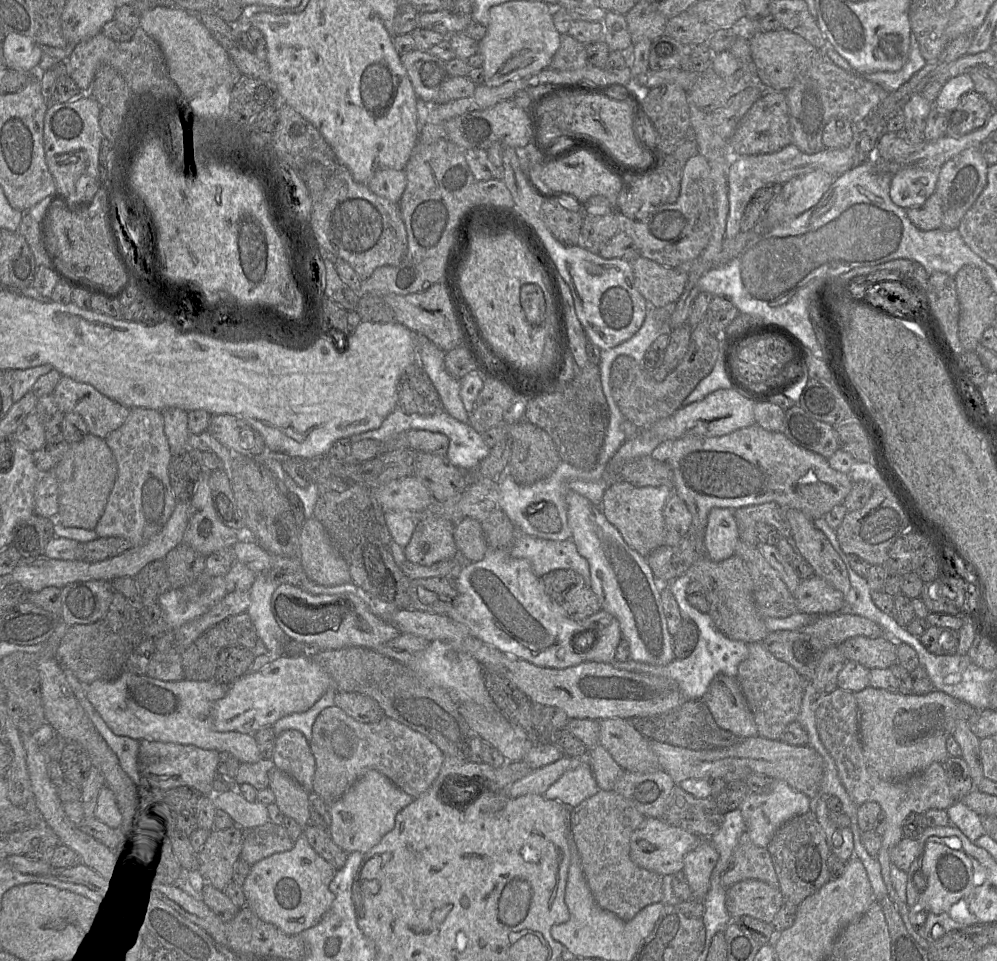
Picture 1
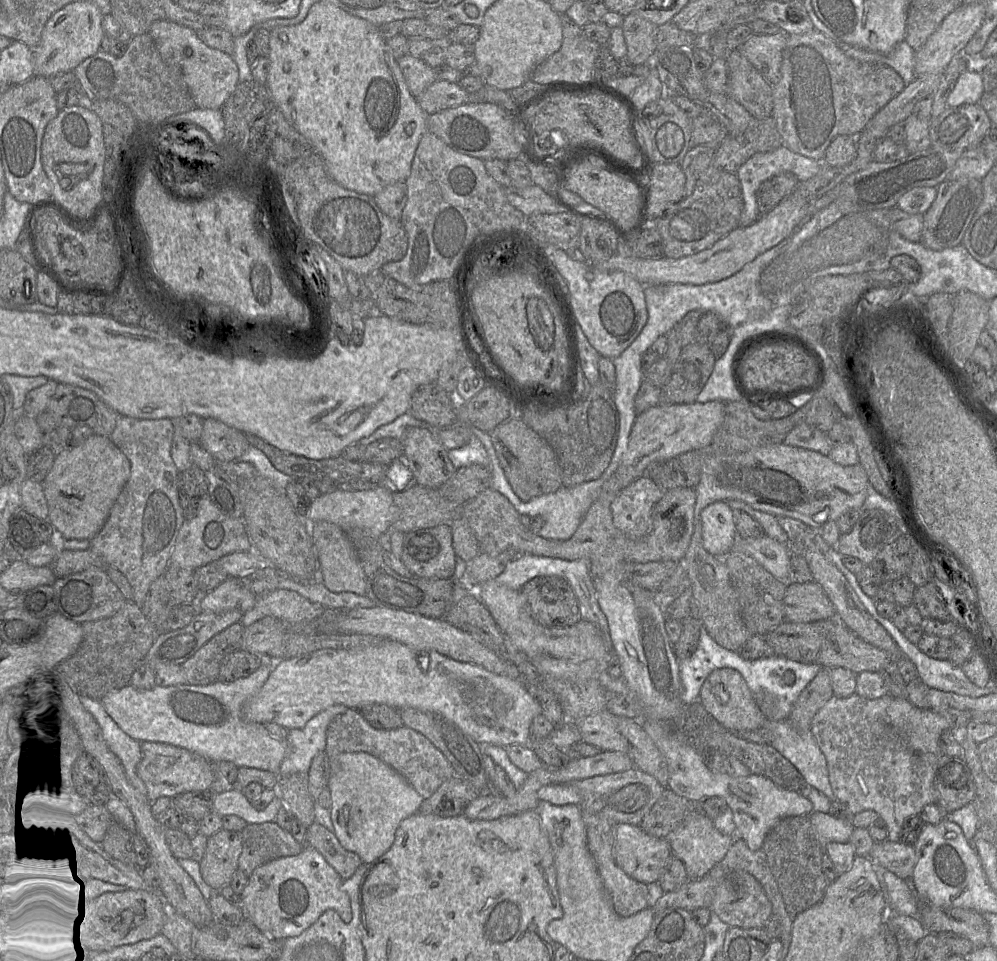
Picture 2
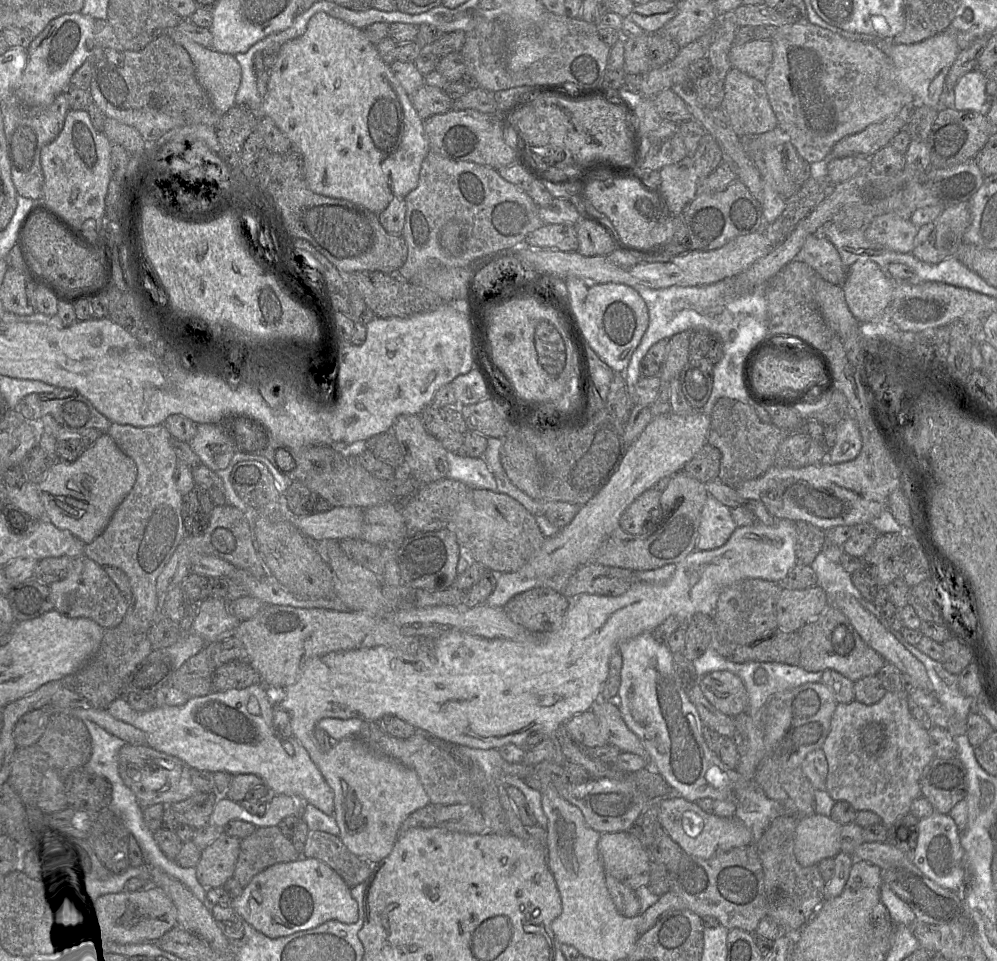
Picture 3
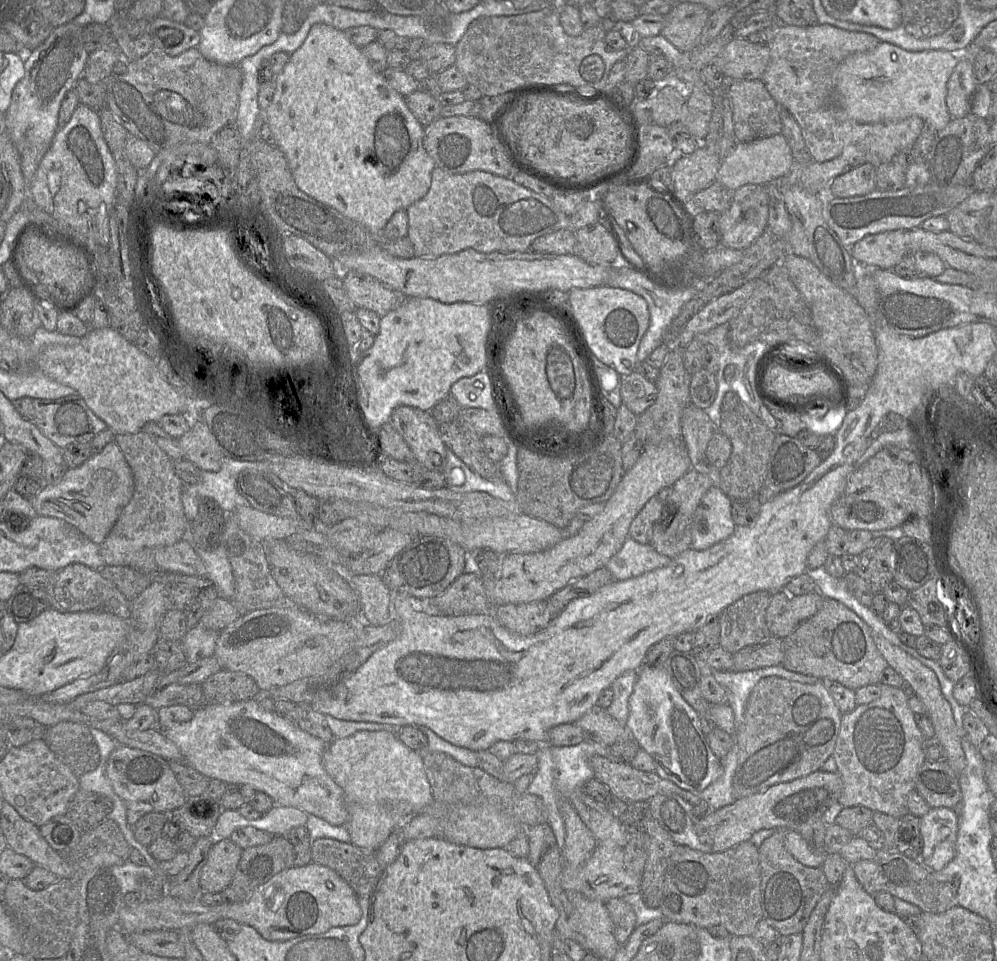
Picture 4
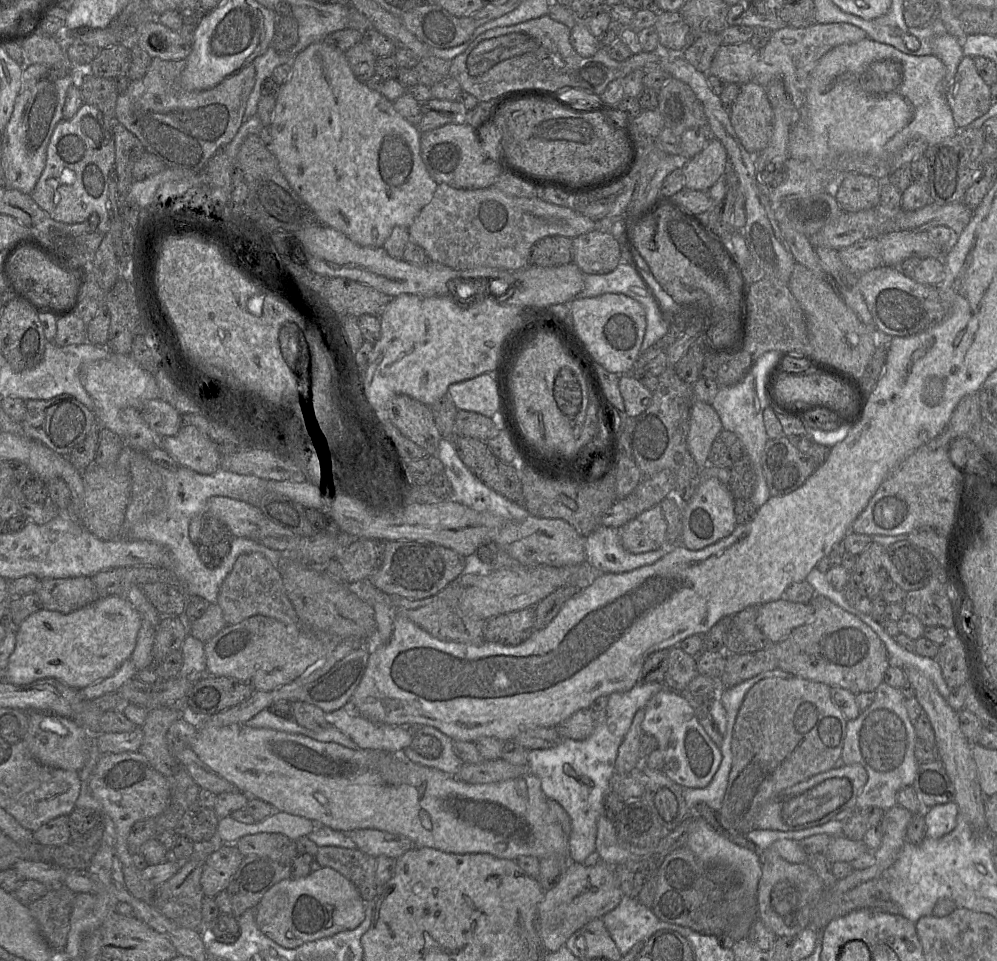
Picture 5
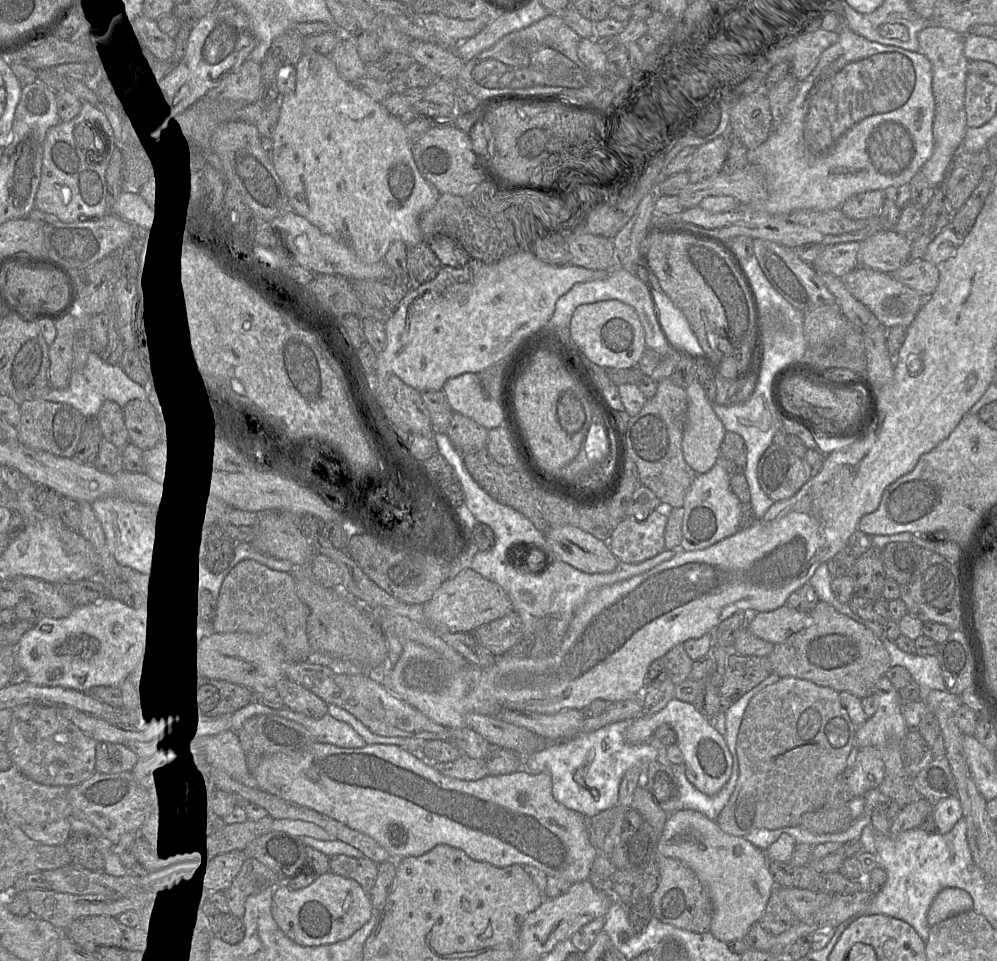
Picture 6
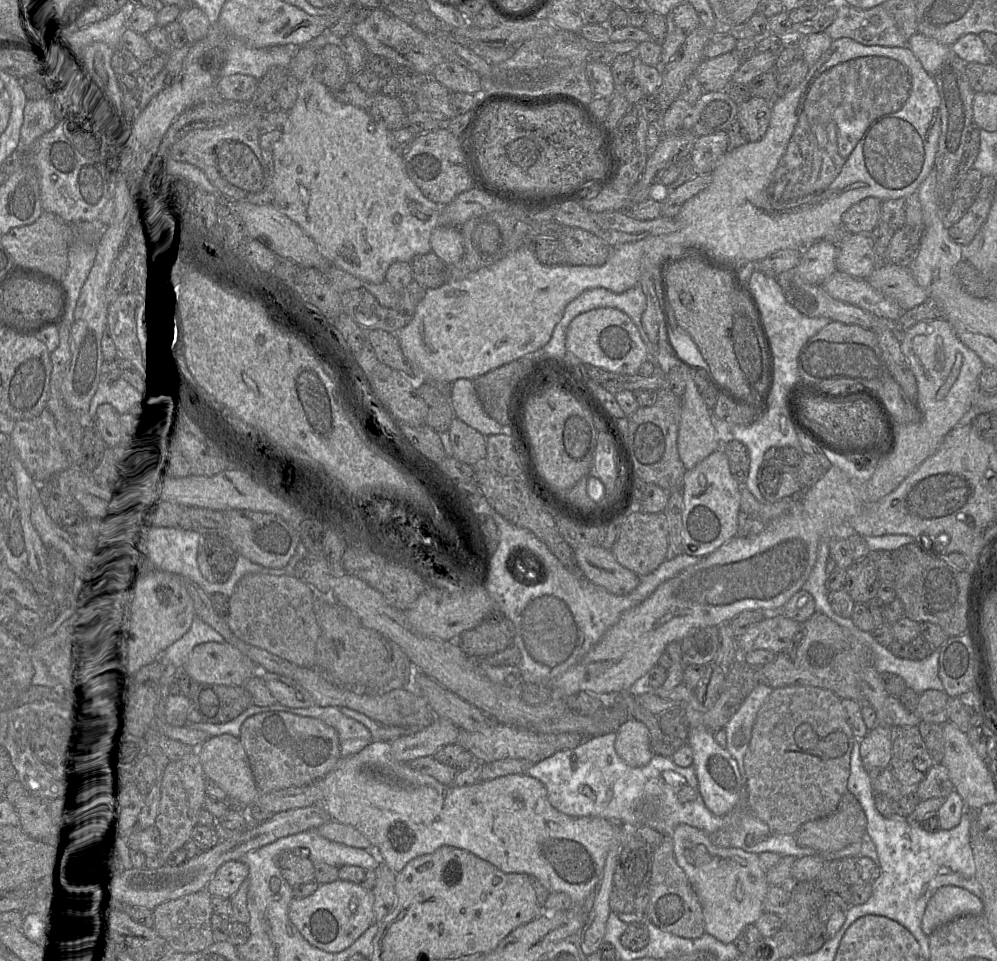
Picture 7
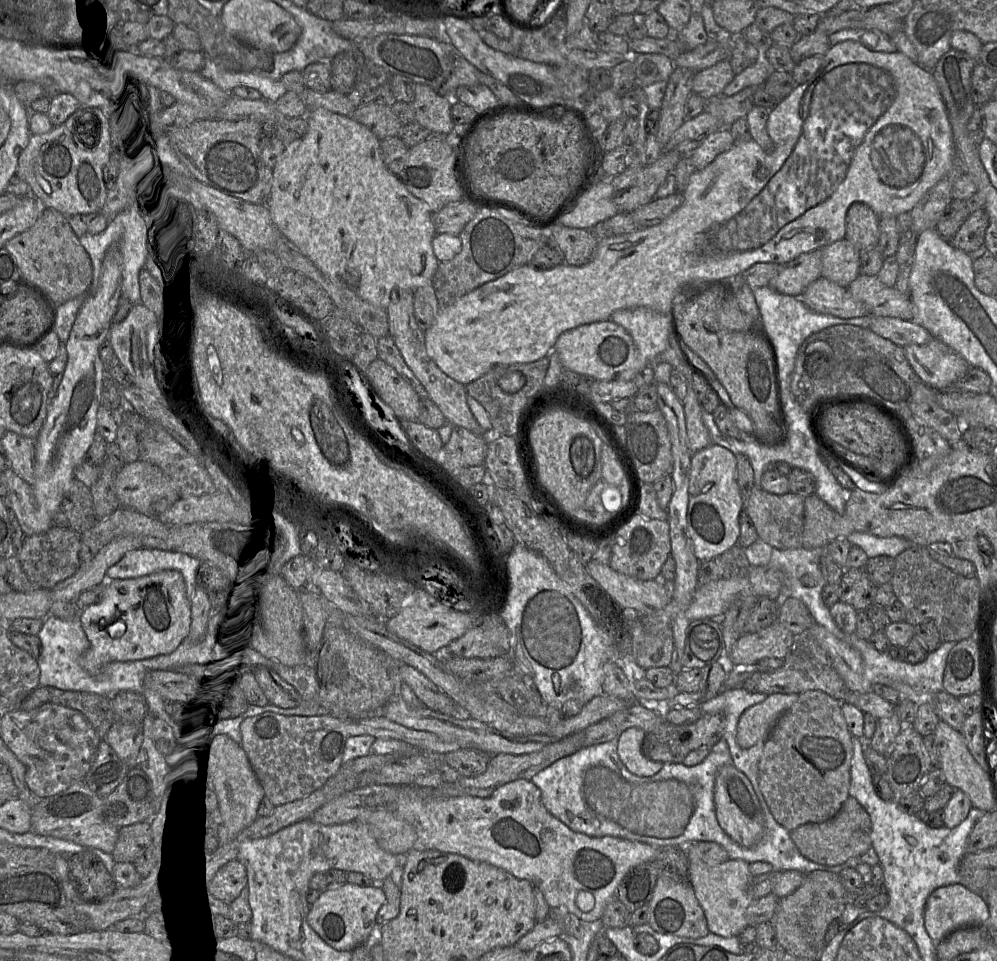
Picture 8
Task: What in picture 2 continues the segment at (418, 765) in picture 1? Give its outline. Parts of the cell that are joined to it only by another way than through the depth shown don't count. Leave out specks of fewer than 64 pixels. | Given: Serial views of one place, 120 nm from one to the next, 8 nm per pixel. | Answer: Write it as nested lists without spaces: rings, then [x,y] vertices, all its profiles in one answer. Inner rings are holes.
[[[348,709],[331,721],[324,752],[329,761],[345,752],[369,753],[401,774],[424,800],[431,797],[442,783],[456,775],[443,753],[424,735],[406,726],[392,730],[374,728],[358,709]]]

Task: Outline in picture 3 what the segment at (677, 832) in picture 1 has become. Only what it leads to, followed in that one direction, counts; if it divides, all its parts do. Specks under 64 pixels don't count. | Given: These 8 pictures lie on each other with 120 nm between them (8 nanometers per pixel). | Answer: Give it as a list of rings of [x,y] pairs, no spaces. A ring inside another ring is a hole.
[[[629,831],[602,833],[598,842],[605,874],[632,890],[650,880],[649,853]]]

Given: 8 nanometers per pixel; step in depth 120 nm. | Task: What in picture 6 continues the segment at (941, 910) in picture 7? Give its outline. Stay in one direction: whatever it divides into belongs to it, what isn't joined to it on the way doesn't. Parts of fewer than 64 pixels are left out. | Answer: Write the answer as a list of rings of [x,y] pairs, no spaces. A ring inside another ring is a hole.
[[[956,887],[945,888],[932,902],[928,910],[927,921],[931,927],[969,910],[973,910],[973,899],[967,891]]]

